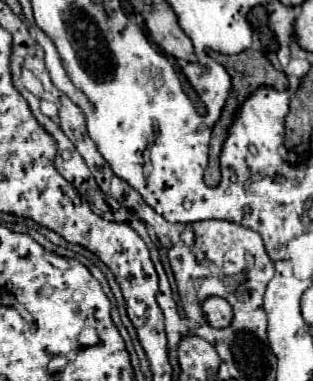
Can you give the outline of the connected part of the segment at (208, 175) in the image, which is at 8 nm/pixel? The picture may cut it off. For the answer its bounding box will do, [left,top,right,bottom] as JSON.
[205,49,287,187]

